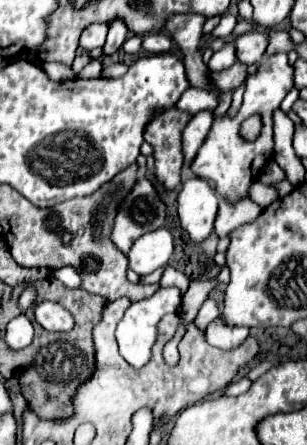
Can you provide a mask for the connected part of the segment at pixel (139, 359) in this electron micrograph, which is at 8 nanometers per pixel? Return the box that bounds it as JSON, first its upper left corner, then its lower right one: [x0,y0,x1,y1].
[117,288,181,368]

